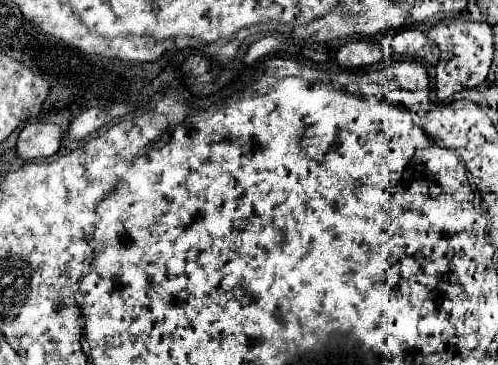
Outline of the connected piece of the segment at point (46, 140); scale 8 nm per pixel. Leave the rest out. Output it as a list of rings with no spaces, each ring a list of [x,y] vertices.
[[[33,122],[19,132],[17,156],[19,158],[43,158],[53,156],[59,150],[63,130],[57,124]]]

